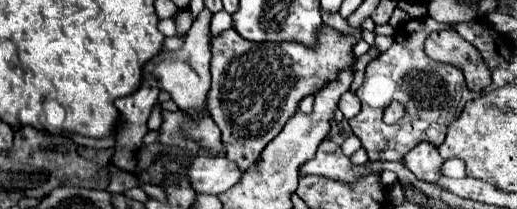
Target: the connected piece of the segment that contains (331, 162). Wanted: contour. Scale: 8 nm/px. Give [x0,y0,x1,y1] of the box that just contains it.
[299,140,377,184]

